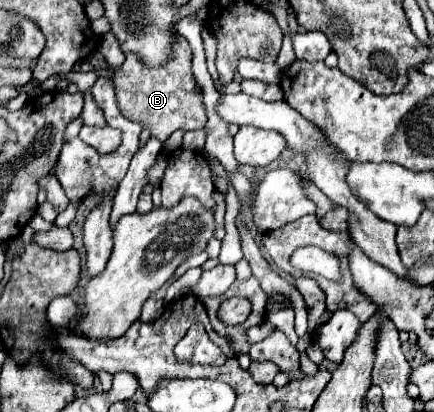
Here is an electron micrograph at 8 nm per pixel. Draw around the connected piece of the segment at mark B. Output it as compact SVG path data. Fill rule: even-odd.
M178 35L172 45L170 61L162 67L150 69L146 67L136 53L126 53L126 61L120 69L106 67L114 73L112 81L118 85L118 107L128 119L142 121L142 125L150 127L152 135L164 143L176 129L202 129L206 125L206 109L202 103L202 95L196 89L196 81L190 69L192 51L188 41Z

